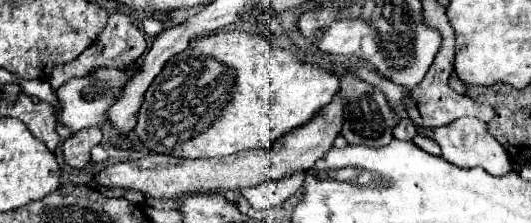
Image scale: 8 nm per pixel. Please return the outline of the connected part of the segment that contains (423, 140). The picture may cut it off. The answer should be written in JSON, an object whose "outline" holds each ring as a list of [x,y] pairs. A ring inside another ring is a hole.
{"outline":[[[417,134],[417,136],[413,138],[413,142],[415,142],[421,150],[425,150],[425,152],[429,152],[429,154],[433,154],[433,156],[441,156],[441,148],[439,148],[439,144],[437,144],[431,136],[427,136],[427,134]]]}

